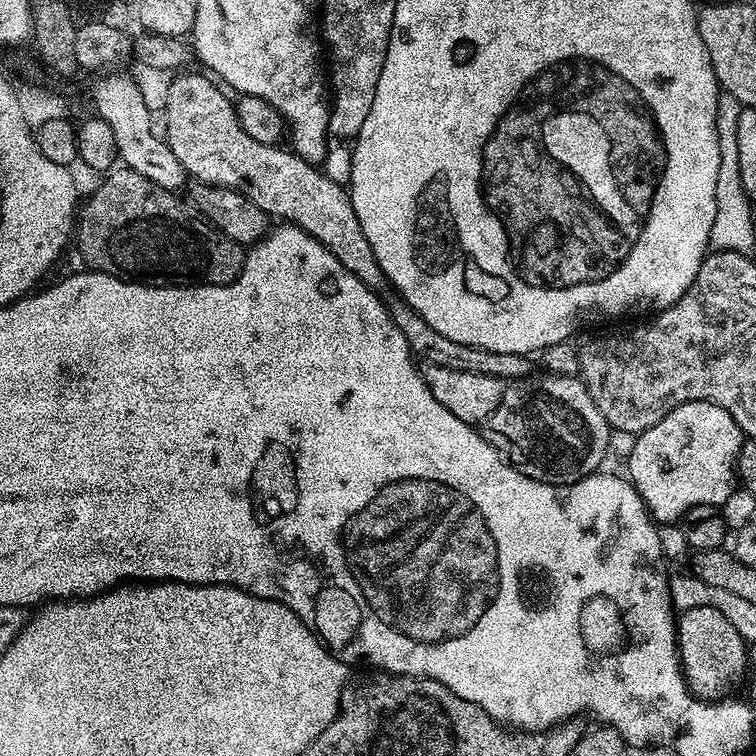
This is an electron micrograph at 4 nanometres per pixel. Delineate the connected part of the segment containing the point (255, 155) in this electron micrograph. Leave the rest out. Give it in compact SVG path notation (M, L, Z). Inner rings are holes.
M192 71L173 75L172 85L162 101L166 141L185 173L193 181L242 193L269 217L281 216L281 221L296 225L322 242L322 246L326 246L326 250L366 287L373 290L385 287L384 271L378 266L378 258L374 258L374 250L370 250L370 242L366 242L366 234L362 234L349 189L319 172L315 163L304 160L287 147L263 144L250 138L238 122L235 103L231 99L228 101L229 93L203 71Z

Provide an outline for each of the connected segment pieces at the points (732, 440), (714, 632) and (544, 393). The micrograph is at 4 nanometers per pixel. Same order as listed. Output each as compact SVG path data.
M686 402L670 410L670 414L662 418L662 422L650 426L633 440L636 441L633 442L632 453L628 456L626 476L635 486L636 493L643 498L648 513L657 525L676 524L694 506L721 506L733 492L742 433L734 418L726 414L726 410L710 402Z
M713 604L706 606L694 606L683 609L676 620L676 647L680 653L680 667L684 678L688 682L689 693L692 693L699 700L719 701L731 697L736 687L743 685L746 680L748 670L748 649L749 645L730 626L730 621L722 615L722 610L718 610Z
M536 374L505 387L498 410L482 425L482 435L522 474L559 486L578 482L603 465L610 429L583 380Z

